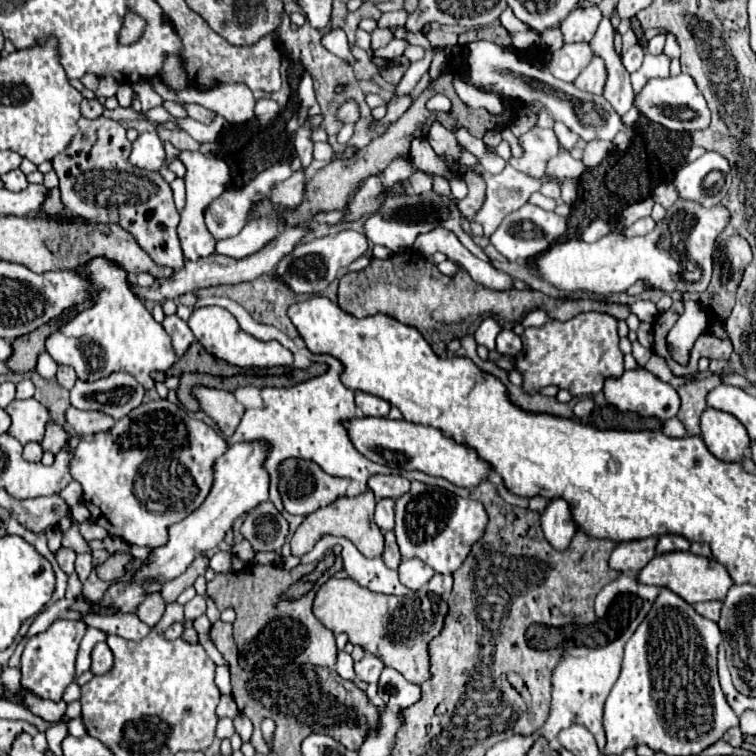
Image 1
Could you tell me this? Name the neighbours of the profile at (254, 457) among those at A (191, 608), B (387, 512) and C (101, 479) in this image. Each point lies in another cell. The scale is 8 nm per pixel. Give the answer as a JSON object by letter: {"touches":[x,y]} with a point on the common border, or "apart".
{"A":"apart","B":"apart","C":{"touches":[199,505]}}

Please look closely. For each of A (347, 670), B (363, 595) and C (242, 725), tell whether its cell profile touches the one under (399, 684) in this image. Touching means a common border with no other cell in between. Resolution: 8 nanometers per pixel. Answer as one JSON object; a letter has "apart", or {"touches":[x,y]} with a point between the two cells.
{"A":"apart","B":{"touches":[403,675]},"C":"apart"}

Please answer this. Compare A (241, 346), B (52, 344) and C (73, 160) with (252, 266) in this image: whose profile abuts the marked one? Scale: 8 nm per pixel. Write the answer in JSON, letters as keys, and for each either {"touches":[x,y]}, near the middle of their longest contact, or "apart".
{"A":"apart","B":{"touches":[133,291]},"C":{"touches":[180,267]}}

